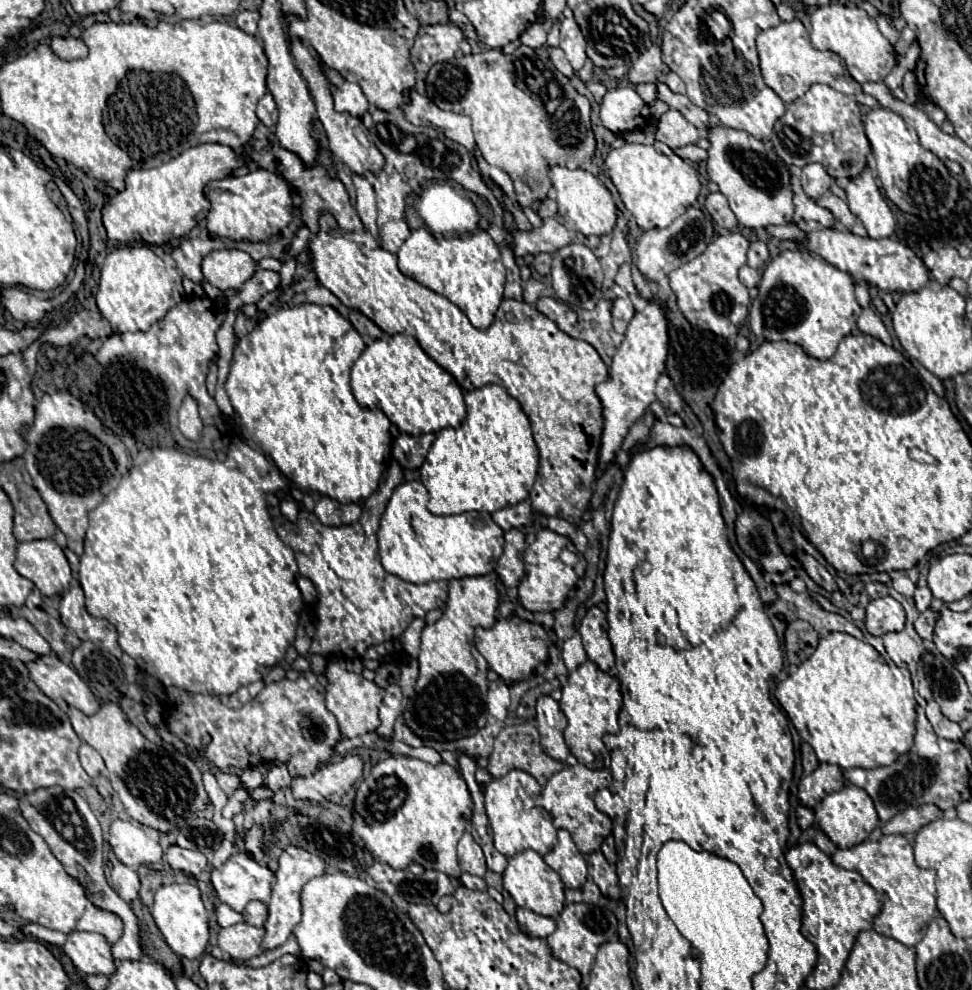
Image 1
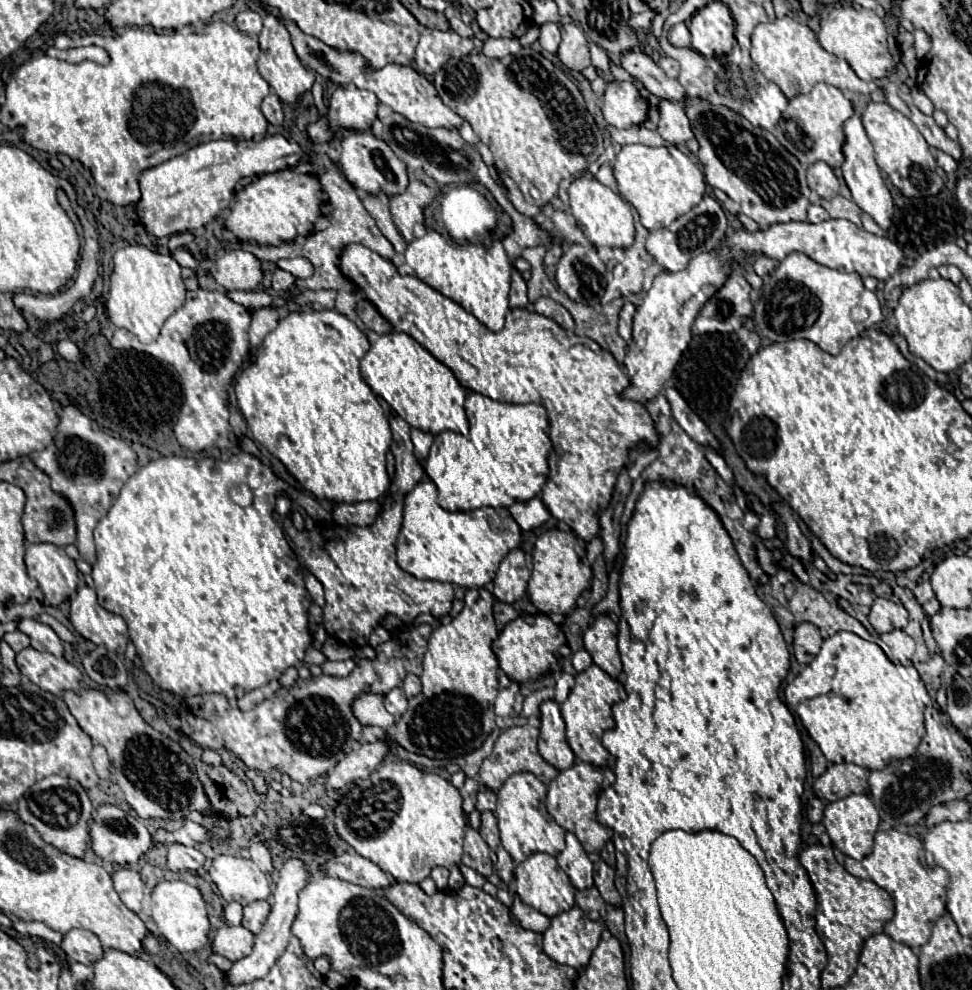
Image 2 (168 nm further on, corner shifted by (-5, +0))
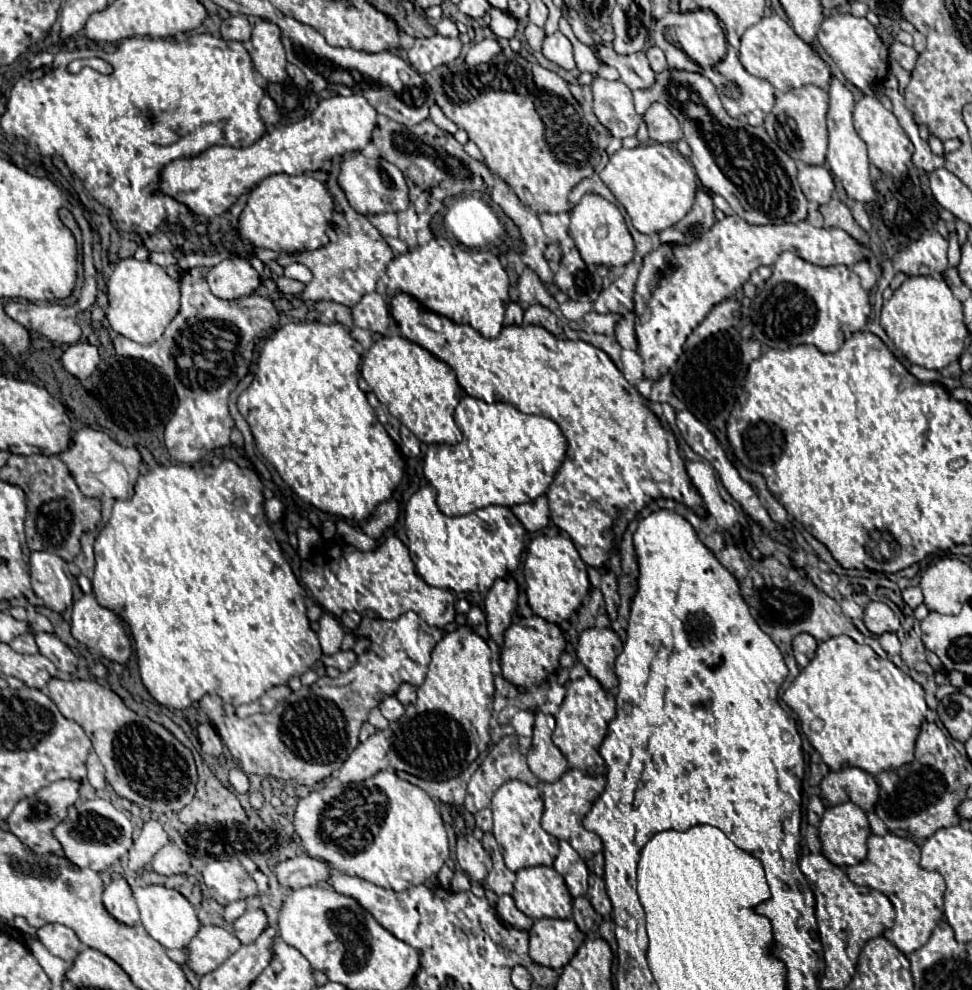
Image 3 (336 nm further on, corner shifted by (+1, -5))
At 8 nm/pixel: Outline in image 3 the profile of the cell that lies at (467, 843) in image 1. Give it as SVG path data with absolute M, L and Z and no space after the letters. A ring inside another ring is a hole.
M463 834L457 838L457 848L455 848L457 864L461 870L471 878L471 880L485 880L485 876L491 871L492 860L481 842L473 834Z

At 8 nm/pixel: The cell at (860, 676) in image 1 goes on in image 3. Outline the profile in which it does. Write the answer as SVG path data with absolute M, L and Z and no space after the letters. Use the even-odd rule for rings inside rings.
M833 636L819 644L815 658L785 690L783 702L799 716L801 730L809 738L811 746L821 754L823 762L834 766L857 766L869 774L879 774L891 768L899 768L913 760L915 740L919 736L921 722L927 712L925 690L911 676L902 672L893 662L875 654L873 648L857 644L849 636Z

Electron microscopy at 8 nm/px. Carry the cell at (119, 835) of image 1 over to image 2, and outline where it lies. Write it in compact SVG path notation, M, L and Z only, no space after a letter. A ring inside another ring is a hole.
M109 803L99 805L95 809L95 815L93 815L93 821L91 821L91 827L89 827L89 839L91 839L91 849L99 859L103 859L105 863L117 863L121 867L137 863L139 857L147 849L153 847L151 845L151 833L143 825L143 821L125 813L117 805L109 805Z

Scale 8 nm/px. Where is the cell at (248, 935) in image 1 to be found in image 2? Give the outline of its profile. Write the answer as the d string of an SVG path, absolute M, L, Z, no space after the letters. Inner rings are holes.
M241 925L219 927L211 941L213 953L217 953L229 961L237 961L237 959L249 955L251 947L253 947L253 933Z

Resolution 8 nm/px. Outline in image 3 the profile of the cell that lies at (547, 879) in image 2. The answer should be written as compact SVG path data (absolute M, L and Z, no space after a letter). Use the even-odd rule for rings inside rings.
M529 866L517 872L513 890L517 908L531 920L571 918L571 894L563 876L547 866Z

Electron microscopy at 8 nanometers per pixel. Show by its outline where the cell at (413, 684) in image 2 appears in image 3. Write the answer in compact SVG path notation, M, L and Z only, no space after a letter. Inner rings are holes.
M401 684L399 686L399 690L397 690L397 694L395 694L397 698L399 698L399 702L403 704L403 706L407 706L407 704L411 704L411 702L415 702L415 686L413 684Z

